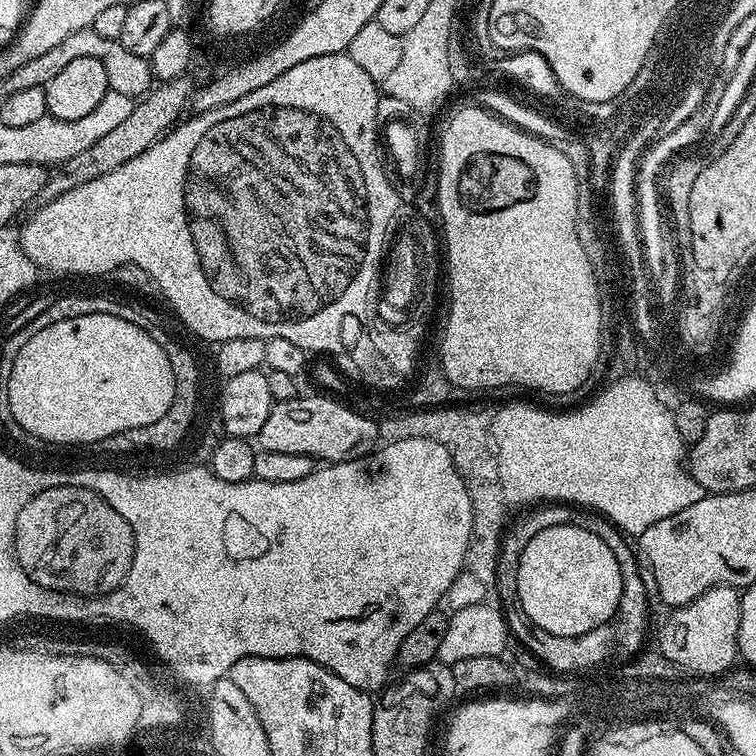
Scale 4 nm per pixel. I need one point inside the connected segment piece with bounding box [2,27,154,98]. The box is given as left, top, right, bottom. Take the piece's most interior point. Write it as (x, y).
(130, 74)

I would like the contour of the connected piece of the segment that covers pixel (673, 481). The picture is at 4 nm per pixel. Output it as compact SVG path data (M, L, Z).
M628 381L626 385L616 385L611 391L600 390L596 397L585 408L577 412L547 412L544 408L527 408L524 404L507 404L501 407L499 419L495 422L496 438L500 442L500 476L503 477L504 492L512 500L525 500L528 506L537 502L567 502L585 504L585 509L595 510L603 517L607 517L613 524L629 537L638 538L654 522L662 522L662 518L670 518L670 514L678 514L678 510L686 510L686 506L694 506L694 502L701 500L705 493L698 482L688 473L686 467L686 445L678 434L678 426L674 425L665 410L653 399L652 392L644 384Z

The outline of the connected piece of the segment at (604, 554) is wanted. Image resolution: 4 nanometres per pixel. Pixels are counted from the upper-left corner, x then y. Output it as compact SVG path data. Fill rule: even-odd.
M573 522L530 538L518 566L518 598L534 626L558 636L586 635L606 622L622 595L622 570L610 546Z

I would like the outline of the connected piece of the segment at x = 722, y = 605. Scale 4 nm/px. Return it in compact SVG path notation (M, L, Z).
M718 585L716 588L711 588L702 593L698 598L694 598L694 602L683 604L681 608L675 609L671 613L672 617L664 624L664 629L660 632L660 652L659 655L669 660L670 663L676 664L680 670L688 674L695 674L697 677L719 677L718 674L727 673L729 669L737 663L738 660L738 622L740 621L740 592L734 588L727 588L726 586Z

